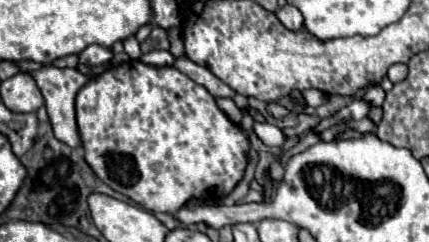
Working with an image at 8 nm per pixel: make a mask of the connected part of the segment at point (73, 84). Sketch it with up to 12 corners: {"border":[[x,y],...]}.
{"border":[[45,65],[31,75],[55,137],[81,147],[75,97],[89,77]]}

